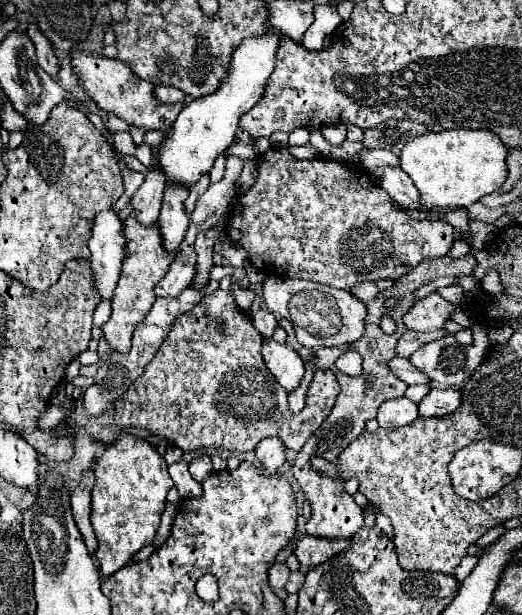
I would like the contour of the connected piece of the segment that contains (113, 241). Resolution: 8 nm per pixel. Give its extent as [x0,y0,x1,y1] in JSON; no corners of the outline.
[88,209,126,299]

